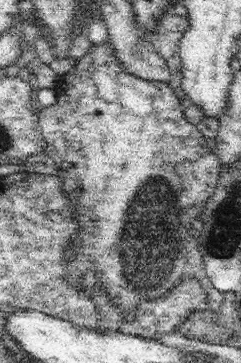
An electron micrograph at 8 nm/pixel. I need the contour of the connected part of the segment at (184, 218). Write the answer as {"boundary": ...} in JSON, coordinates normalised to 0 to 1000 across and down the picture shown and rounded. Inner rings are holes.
{"boundary":[[[456,110],[415,121],[382,124],[369,143],[332,165],[320,165],[299,204],[257,209],[249,231],[266,231],[266,253],[249,264],[232,262],[232,284],[203,295],[178,295],[154,309],[158,342],[170,375],[187,386],[178,419],[220,441],[228,457],[249,468],[257,521],[286,562],[311,567],[311,595],[328,636],[315,639],[311,658],[266,683],[266,769],[278,782],[295,782],[315,802],[353,804],[382,818],[407,791],[427,793],[444,821],[477,837],[477,848],[510,868],[515,884],[560,879],[564,854],[581,837],[610,835],[627,824],[664,824],[664,815],[697,813],[730,782],[763,771],[763,755],[784,744],[772,716],[776,683],[793,661],[788,628],[822,617],[822,601],[842,590],[851,556],[880,540],[905,507],[917,471],[905,424],[855,399],[855,377],[830,366],[813,342],[788,342],[759,311],[759,292],[730,264],[730,256],[689,226],[647,226],[589,220],[552,204],[531,204],[494,174],[481,140],[465,129]]]}

